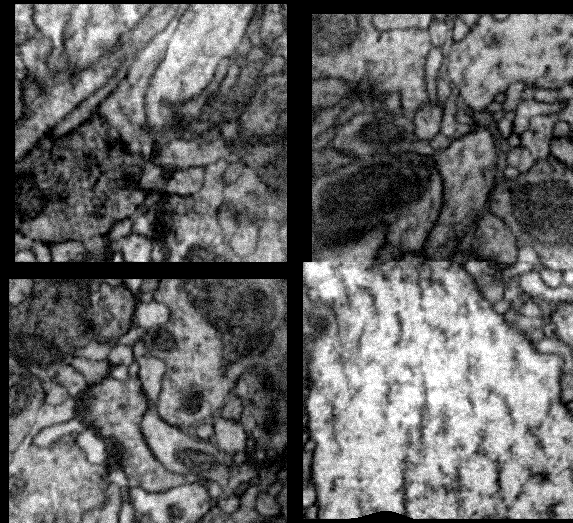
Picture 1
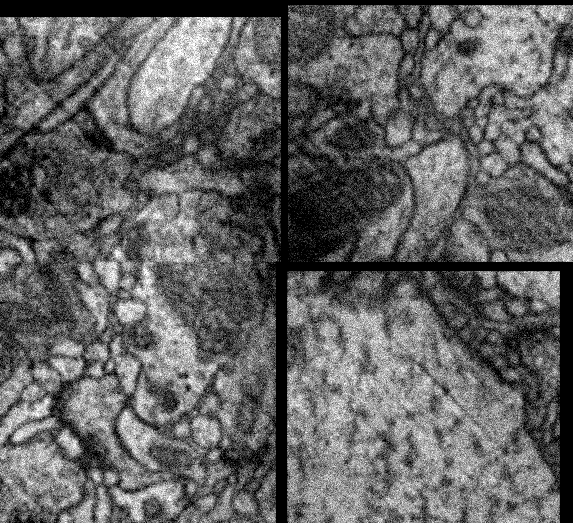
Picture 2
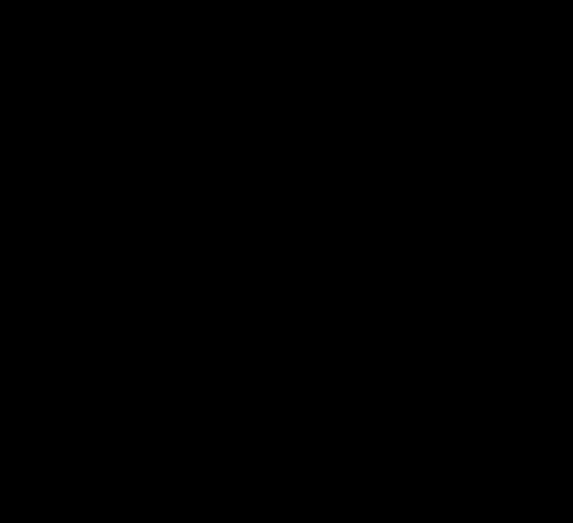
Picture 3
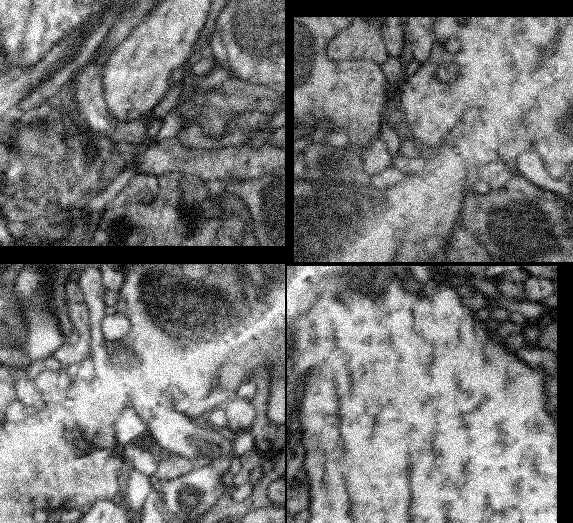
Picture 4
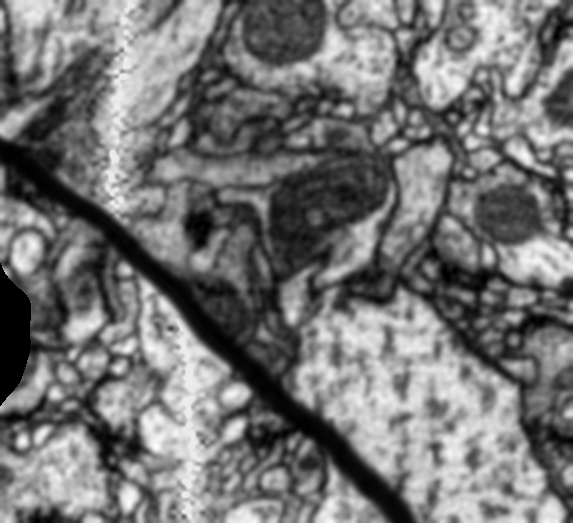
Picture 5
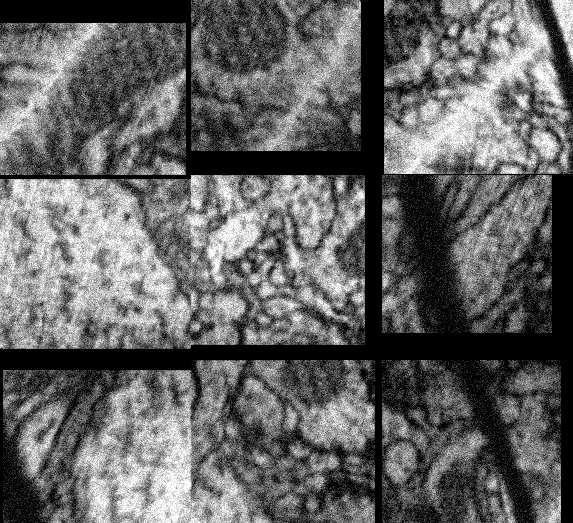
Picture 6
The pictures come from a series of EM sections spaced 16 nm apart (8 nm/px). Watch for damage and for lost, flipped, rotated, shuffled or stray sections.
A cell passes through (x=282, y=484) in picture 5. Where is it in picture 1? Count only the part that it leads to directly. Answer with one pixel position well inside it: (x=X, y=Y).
(x=267, y=505)

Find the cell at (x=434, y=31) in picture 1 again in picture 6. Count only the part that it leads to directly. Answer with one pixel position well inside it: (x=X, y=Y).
(x=198, y=227)

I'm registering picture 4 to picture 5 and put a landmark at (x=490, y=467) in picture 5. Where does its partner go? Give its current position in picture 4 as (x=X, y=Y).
(x=518, y=448)

